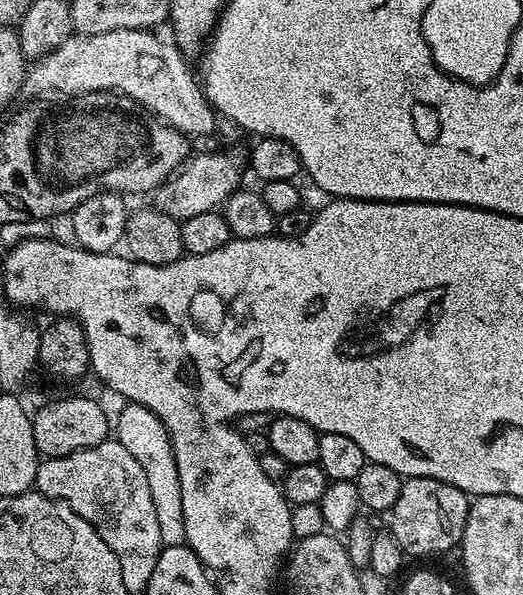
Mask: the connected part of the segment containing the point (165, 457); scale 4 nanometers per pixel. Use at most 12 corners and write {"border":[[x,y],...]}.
{"border":[[130,402],[115,440],[147,475],[162,547],[186,545],[179,468],[155,412]]}

